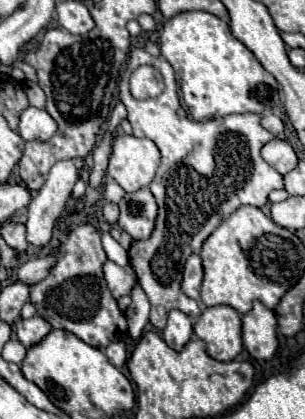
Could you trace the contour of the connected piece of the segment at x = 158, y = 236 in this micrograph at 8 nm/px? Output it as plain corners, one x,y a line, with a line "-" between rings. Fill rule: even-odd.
144,48
130,50
126,70
120,78
120,100
128,110
134,136
150,138
160,150
160,166
148,186
158,204
156,228
148,240
132,242
128,256
150,300
150,322
162,330
168,312
174,308
192,316
200,314
198,304
180,290
186,258
190,254
200,254
210,232
240,206
250,204
262,208
268,202
270,190
284,188
284,180
282,174
268,166
260,156
260,148
272,140
274,134
260,126
258,114
232,114
204,122
178,118
176,110
180,108
180,100
174,70
162,56
152,56
-
142,64
154,66
164,78
166,88
158,98
136,100
130,94
128,78
132,70

